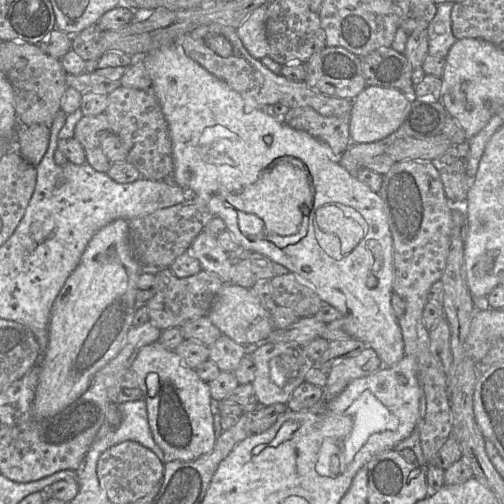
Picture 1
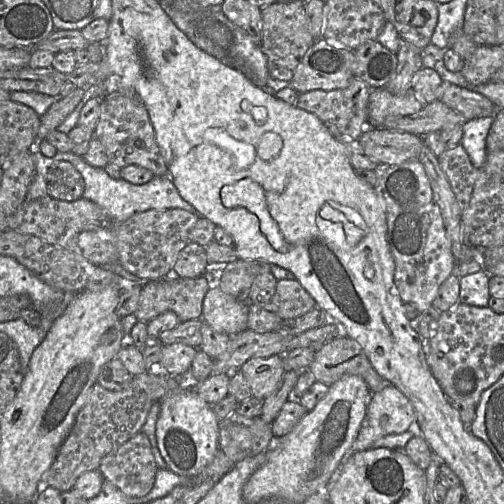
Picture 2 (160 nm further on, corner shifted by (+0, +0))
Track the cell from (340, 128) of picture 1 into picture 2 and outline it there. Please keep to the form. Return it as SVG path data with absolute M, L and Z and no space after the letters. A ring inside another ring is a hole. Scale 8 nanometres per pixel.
M353 77L350 84L343 89L331 91L312 90L299 93L294 106L316 115L338 141L347 143L358 140L363 132L375 129L367 122L371 92L372 88L367 83Z

